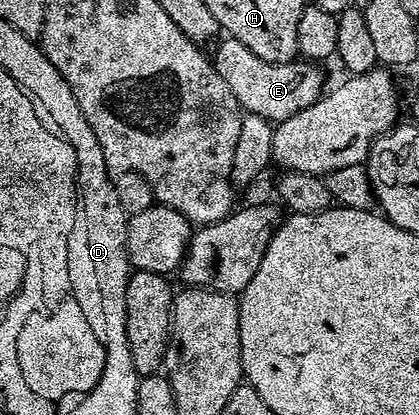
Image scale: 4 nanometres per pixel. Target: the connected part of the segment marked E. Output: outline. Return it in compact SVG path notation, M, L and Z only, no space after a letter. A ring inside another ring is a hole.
M230 36L224 37L219 44L213 53L217 72L221 80L229 84L229 92L237 96L240 110L248 114L256 114L267 122L278 124L289 120L289 116L297 116L297 112L309 108L309 104L316 102L325 93L323 74L319 71L322 69L314 62L266 62L261 60L261 56L253 56L253 52L249 52L241 40Z

